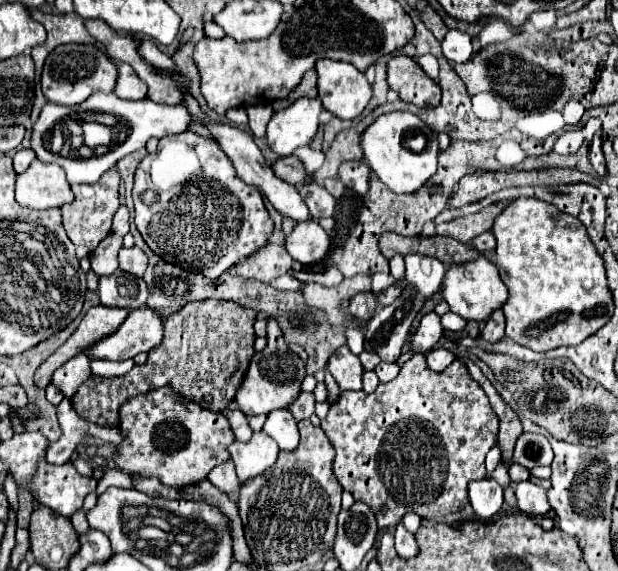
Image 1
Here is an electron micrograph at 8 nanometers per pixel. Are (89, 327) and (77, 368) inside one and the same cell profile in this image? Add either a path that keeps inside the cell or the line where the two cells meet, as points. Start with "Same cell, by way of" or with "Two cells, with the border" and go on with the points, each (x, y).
Two cells, with the border (51, 383), (54, 373), (62, 365), (64, 365), (66, 361), (72, 360), (74, 357), (76, 357), (76, 355), (79, 355), (80, 353), (84, 352)

